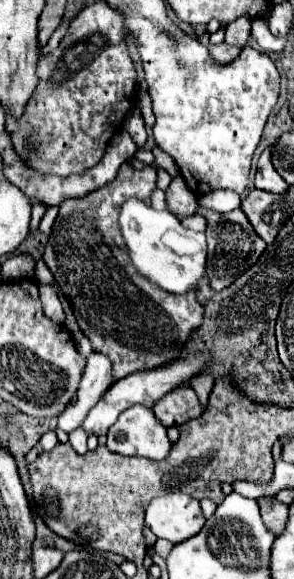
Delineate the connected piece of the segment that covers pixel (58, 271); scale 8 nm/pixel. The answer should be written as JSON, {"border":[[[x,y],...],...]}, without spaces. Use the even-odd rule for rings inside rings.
{"border":[[[124,163],[114,181],[88,193],[84,199],[66,199],[60,203],[60,215],[52,227],[52,235],[42,257],[94,351],[112,359],[116,379],[170,363],[178,357],[188,335],[202,323],[204,307],[196,301],[194,291],[188,291],[186,297],[178,299],[146,281],[132,267],[122,241],[118,229],[122,203],[128,197],[140,197],[148,203],[154,189],[154,167],[132,169]]]}

